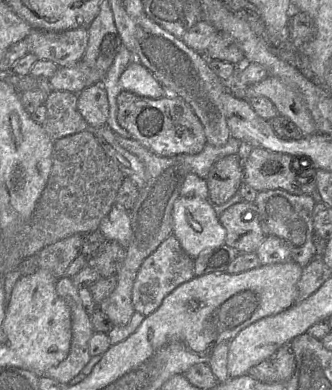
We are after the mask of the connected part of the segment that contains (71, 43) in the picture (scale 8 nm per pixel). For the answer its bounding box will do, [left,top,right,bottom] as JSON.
[25,27,88,68]

